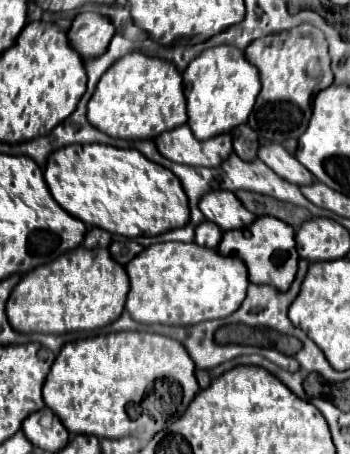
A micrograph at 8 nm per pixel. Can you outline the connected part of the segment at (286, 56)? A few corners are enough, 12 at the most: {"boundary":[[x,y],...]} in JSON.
{"boundary":[[312,24],[244,52],[262,92],[248,124],[266,142],[300,138],[334,82]]}

